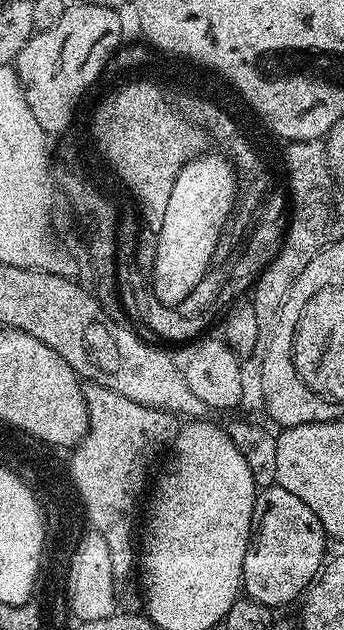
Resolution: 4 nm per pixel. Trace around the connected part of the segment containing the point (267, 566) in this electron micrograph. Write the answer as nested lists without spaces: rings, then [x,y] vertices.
[[[276,484],[264,487],[255,500],[253,532],[249,535],[247,556],[243,556],[244,593],[270,608],[296,603],[327,561],[325,542],[327,535],[319,516],[299,496]]]

